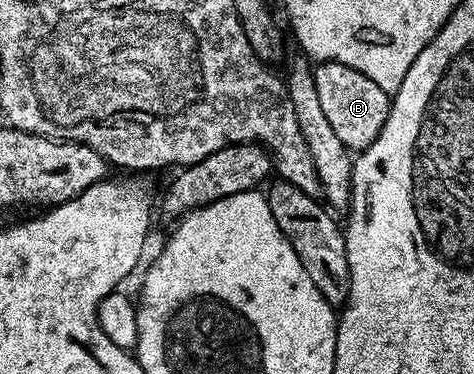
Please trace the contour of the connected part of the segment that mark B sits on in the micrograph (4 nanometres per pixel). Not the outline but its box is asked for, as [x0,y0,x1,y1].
[313,61,392,153]

